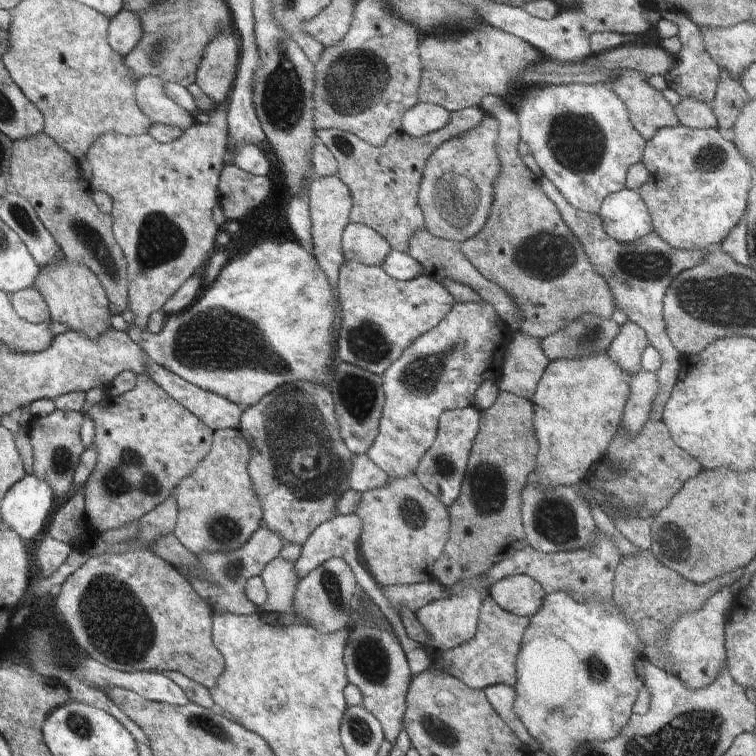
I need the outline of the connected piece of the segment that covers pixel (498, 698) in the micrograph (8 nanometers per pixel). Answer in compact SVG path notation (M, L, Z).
M492 685L485 688L484 694L492 708L503 718L503 721L514 731L514 734L528 746L534 754L540 750L540 745L525 729L522 721L517 717L514 710L514 699L516 698L514 687L510 685Z

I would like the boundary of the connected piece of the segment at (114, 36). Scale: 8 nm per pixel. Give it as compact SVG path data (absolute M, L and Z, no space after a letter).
M121 8L109 20L108 44L125 57L143 39L140 15L133 10Z

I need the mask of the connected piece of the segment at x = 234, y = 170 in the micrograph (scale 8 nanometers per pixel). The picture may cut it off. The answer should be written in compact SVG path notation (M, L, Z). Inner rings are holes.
M227 162L219 176L217 202L226 222L239 221L243 212L262 203L272 182L267 175L256 176Z

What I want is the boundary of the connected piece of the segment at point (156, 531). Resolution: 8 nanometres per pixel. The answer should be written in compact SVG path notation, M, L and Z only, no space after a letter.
M136 375L137 382L133 390L119 396L108 396L89 408L87 413L95 426L93 444L97 452L97 461L92 474L83 488L85 498L86 523L90 532L101 535L109 530L129 525L139 520L137 537L117 543L107 543L96 536L86 552L90 557L96 555L121 555L128 551L148 549L154 541L173 532L178 511L175 488L180 481L188 478L194 469L210 452L213 443L213 431L195 414L184 408L178 401L168 396L150 377Z

